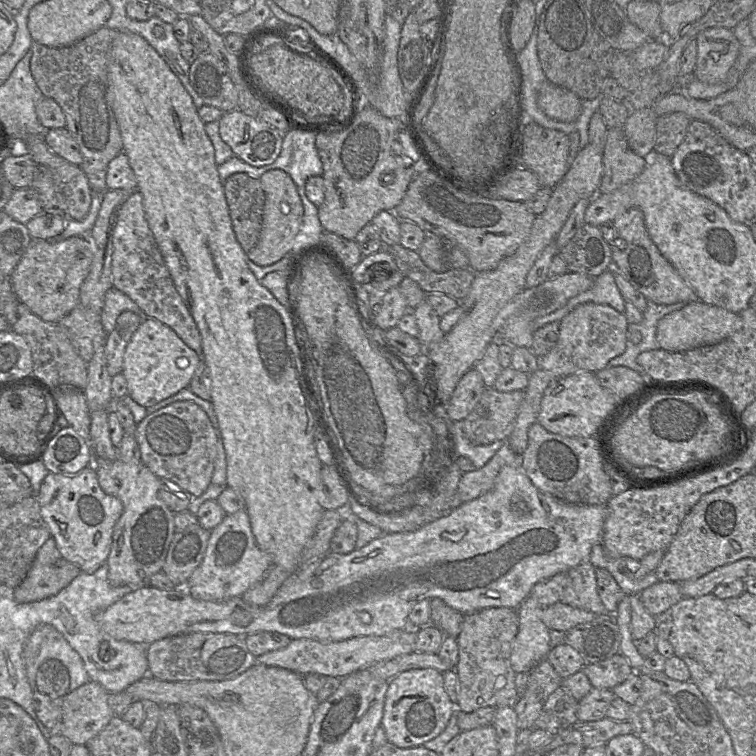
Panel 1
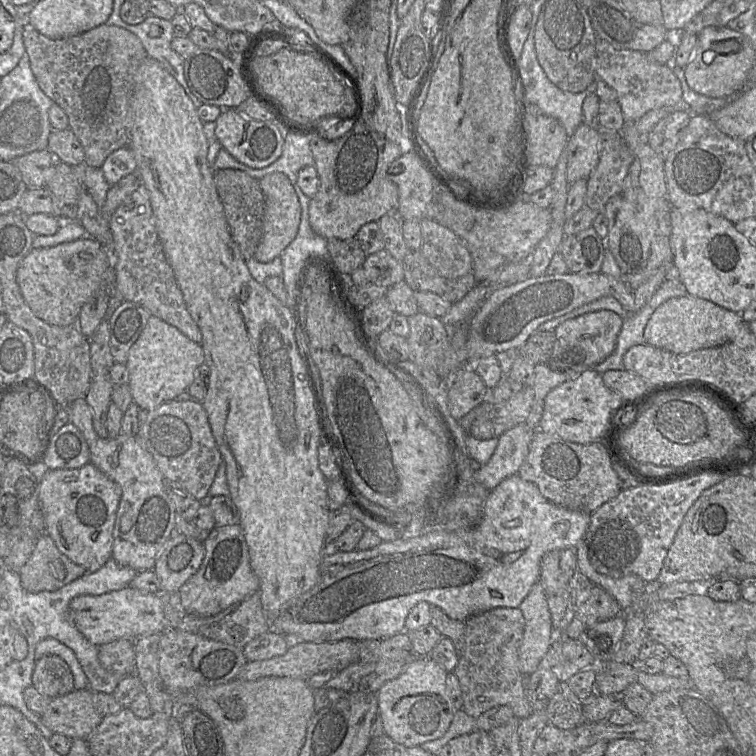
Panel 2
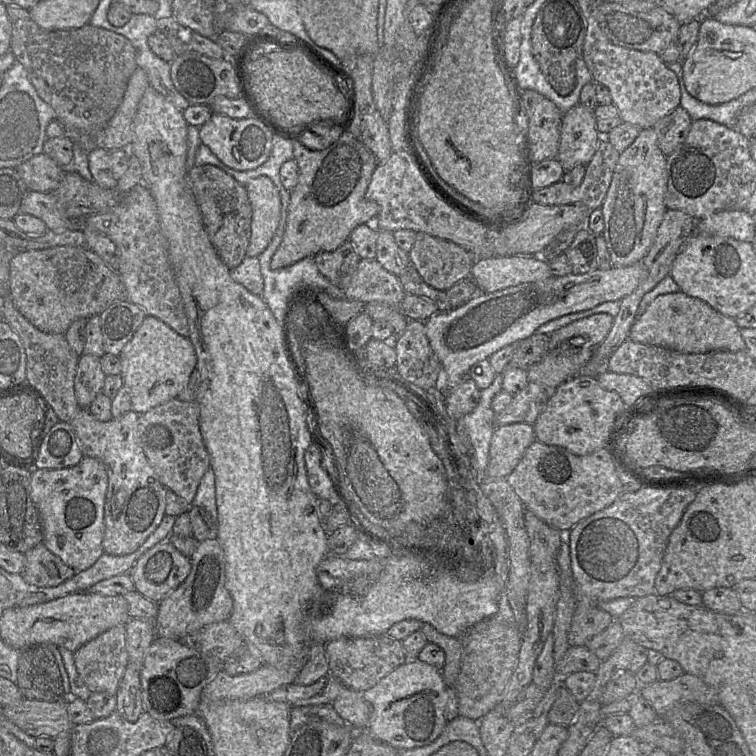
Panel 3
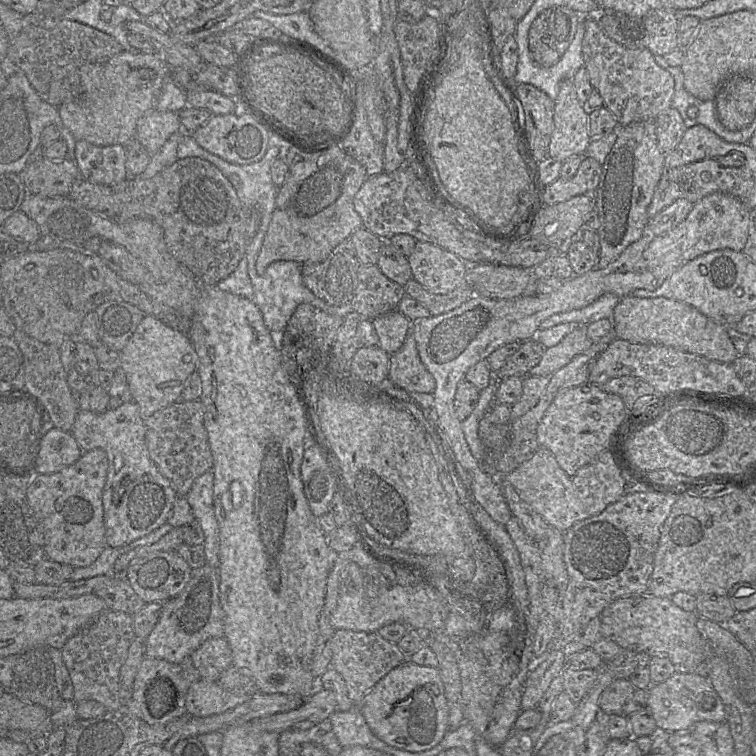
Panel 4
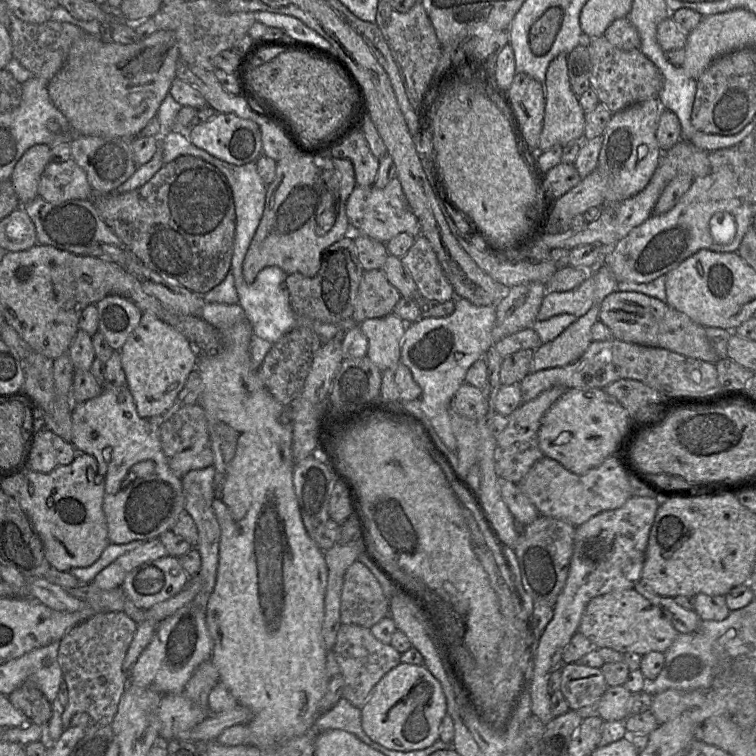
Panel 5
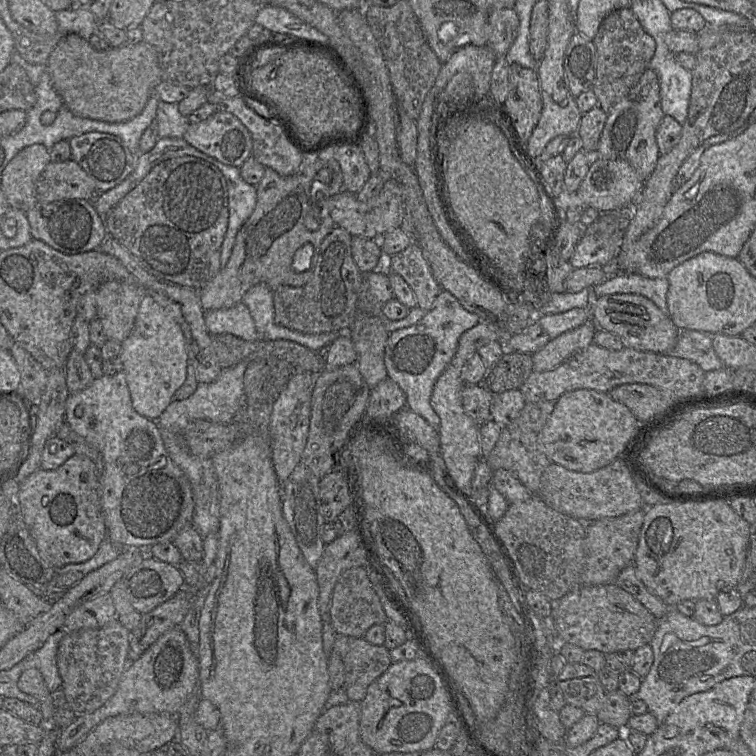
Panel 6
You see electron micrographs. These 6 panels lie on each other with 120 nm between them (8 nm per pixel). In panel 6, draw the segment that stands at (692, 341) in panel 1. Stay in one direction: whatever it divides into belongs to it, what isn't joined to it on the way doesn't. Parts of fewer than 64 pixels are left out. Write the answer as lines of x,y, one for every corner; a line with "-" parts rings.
613,294
598,297
593,308
593,320
597,329
618,336
624,347
659,354
668,355
669,351
675,347
680,331
669,315
662,313
651,300
637,294

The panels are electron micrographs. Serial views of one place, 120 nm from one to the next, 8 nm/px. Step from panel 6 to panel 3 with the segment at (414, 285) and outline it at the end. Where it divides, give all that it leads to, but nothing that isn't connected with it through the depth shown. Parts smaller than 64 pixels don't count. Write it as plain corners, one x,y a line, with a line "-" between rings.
416,232
415,242
408,252
410,262
423,280
430,286
445,290
465,277
470,276
474,258
464,247
443,238
425,232

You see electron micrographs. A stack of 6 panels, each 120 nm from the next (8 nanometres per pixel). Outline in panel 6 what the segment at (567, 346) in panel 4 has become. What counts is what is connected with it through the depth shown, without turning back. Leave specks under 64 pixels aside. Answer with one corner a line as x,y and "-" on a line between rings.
589,287
588,307
590,318
585,324
575,329
566,331
551,339
544,347
532,354
533,370
537,372
549,371
569,359
593,343
597,325
593,320
593,308
597,295
594,287

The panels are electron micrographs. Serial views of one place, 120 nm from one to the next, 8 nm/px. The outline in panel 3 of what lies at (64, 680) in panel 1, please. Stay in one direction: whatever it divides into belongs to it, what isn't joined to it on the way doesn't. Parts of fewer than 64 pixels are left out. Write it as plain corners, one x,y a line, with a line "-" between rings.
42,643
20,651
17,686
24,698
48,702
64,698
60,673
66,669
57,647
51,643

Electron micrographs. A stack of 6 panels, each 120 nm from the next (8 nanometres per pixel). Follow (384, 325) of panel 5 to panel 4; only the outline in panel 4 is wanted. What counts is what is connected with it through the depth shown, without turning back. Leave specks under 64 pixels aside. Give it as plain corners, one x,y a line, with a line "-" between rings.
397,309
373,318
372,323
379,337
378,346
389,355
395,353
403,345
412,324

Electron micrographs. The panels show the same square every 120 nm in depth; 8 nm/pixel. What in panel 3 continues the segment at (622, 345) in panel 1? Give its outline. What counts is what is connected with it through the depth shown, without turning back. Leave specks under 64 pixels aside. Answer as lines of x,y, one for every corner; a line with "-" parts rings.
594,314
556,329
549,334
547,352
555,349
558,345
565,344
569,346
569,349
580,349
579,346
569,344
570,342
565,342
567,339
574,336
583,337
593,348
596,348
603,342
611,330
613,319
614,318
608,314

